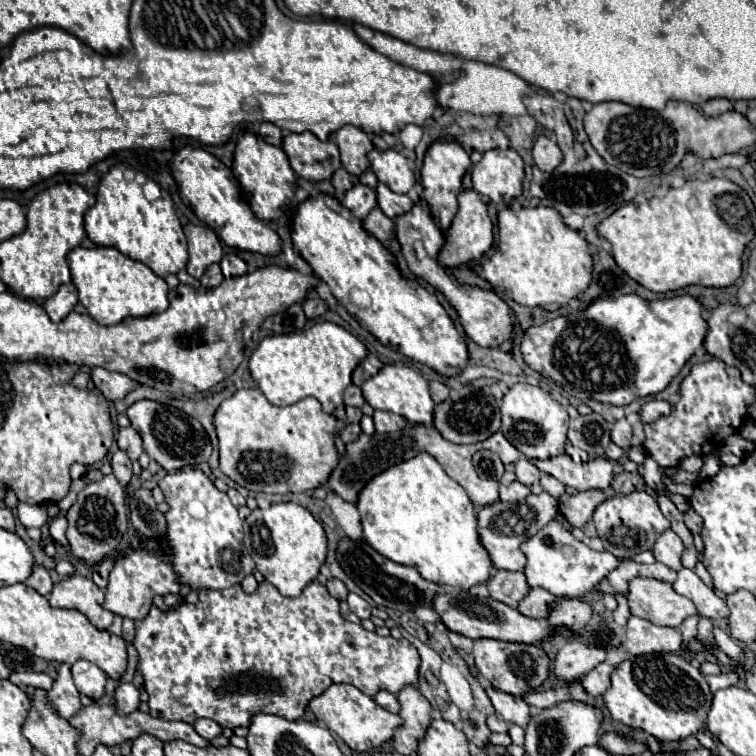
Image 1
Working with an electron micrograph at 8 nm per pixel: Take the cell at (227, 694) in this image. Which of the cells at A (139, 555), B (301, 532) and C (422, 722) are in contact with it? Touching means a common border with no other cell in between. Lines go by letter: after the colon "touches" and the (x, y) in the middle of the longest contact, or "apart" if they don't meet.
A: touches (145, 615)
B: touches (287, 595)
C: touches (405, 687)

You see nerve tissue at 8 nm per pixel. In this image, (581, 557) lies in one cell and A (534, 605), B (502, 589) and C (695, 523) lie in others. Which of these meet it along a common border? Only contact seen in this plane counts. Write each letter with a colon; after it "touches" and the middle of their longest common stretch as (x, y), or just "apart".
A: touches (547, 590)
B: touches (526, 579)
C: apart

